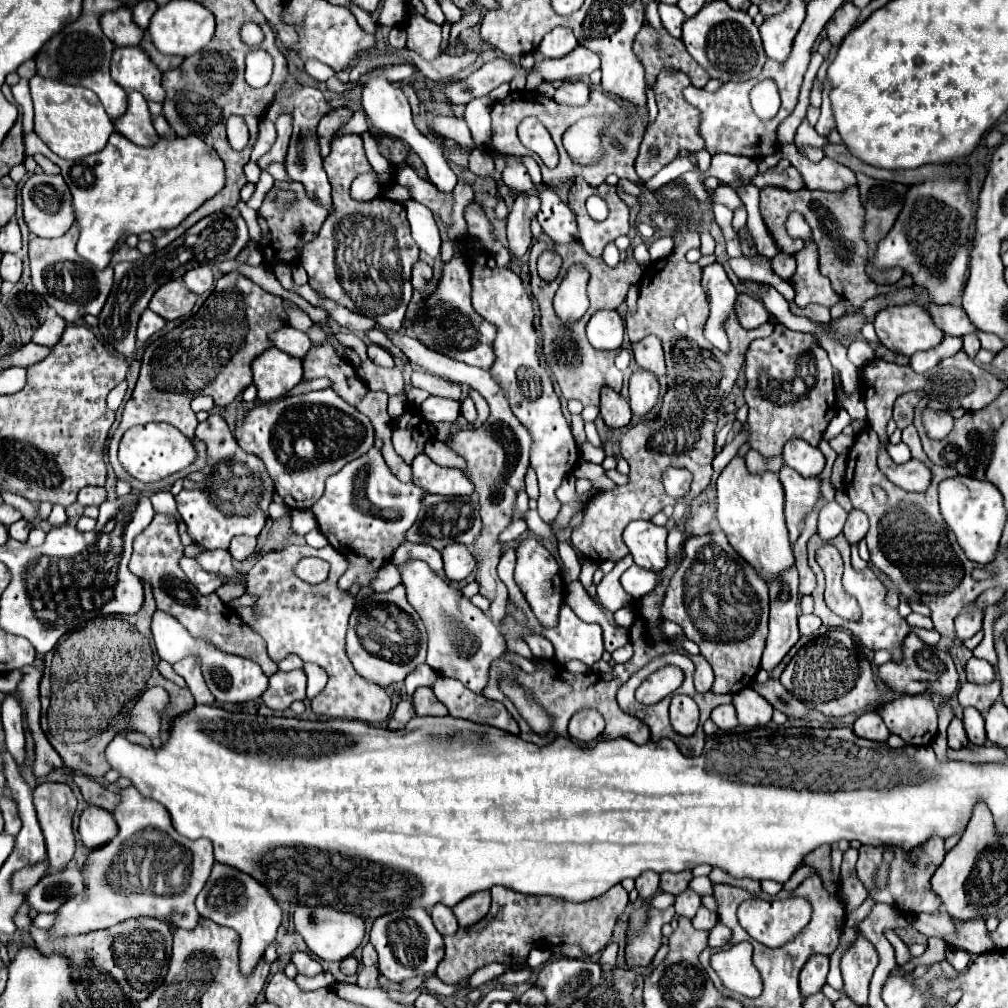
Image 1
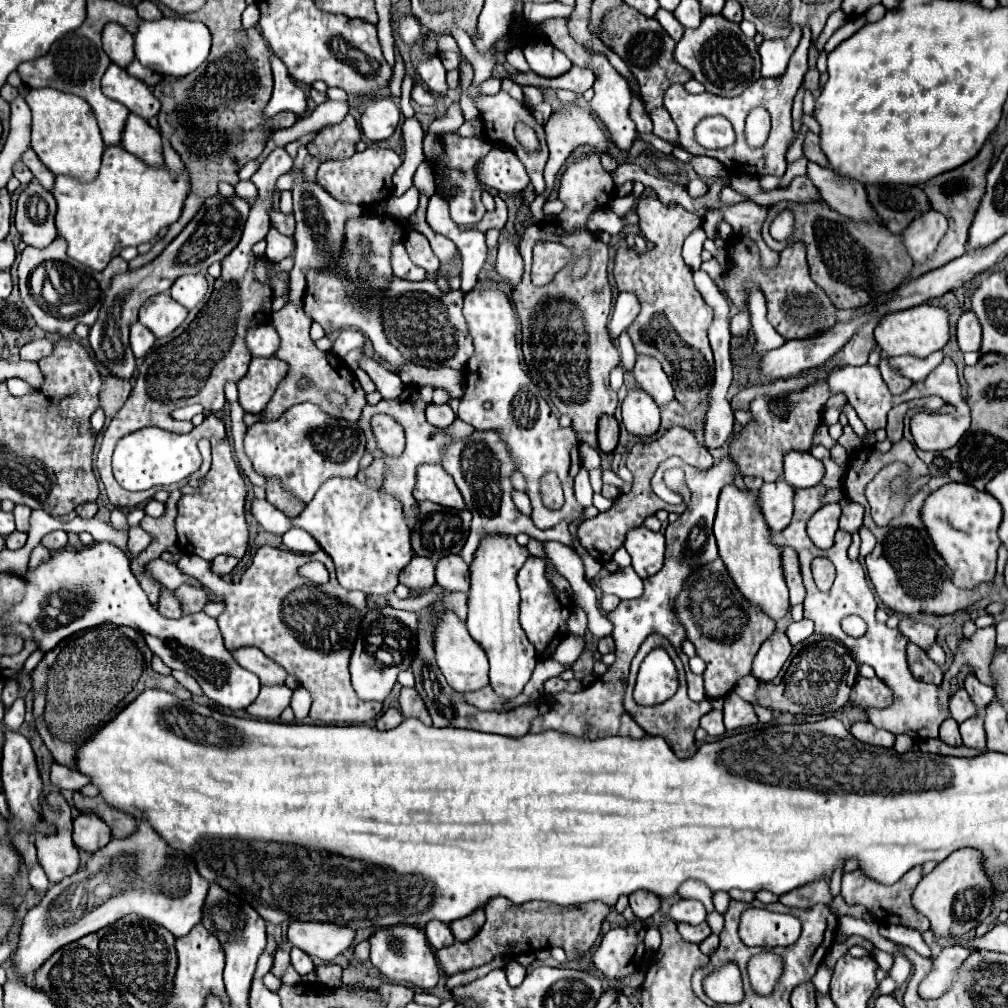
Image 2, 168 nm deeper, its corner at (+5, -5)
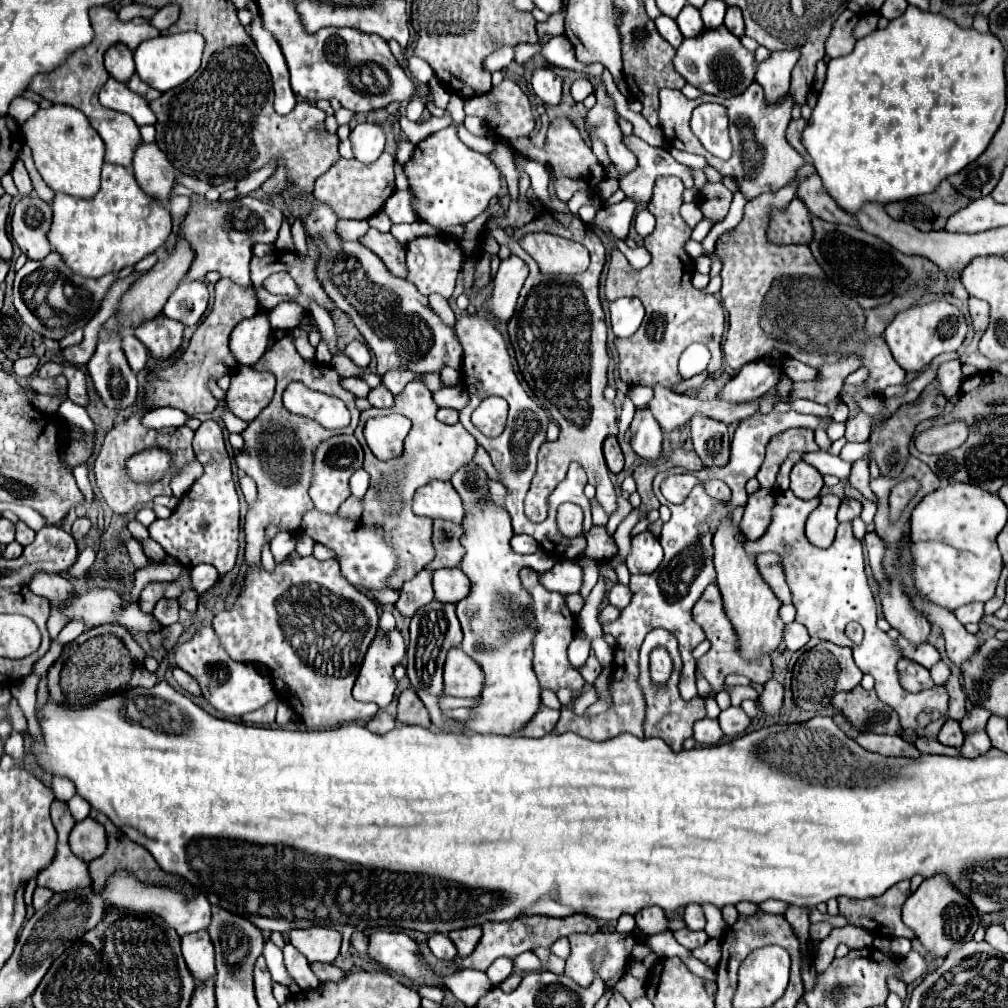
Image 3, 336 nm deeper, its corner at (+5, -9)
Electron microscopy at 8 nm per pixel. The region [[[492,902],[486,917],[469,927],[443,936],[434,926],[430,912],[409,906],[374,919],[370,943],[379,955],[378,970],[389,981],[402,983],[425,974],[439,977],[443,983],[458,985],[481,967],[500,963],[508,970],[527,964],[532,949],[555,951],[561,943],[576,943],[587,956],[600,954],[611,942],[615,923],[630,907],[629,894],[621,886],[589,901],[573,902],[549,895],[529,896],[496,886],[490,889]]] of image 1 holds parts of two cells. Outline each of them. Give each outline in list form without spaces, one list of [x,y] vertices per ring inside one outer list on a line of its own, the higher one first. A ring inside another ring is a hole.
[[[496,886],[490,889],[492,902],[486,917],[469,927],[459,927],[457,932],[444,936],[444,957],[434,976],[443,983],[458,985],[481,967],[500,963],[508,970],[516,970],[527,964],[532,949],[555,951],[561,943],[576,943],[587,956],[600,954],[611,942],[615,923],[630,907],[629,894],[621,886],[589,901],[573,902],[549,895],[529,896]]]
[[[409,906],[374,919],[370,943],[379,955],[379,973],[399,984],[413,977],[433,975],[444,957],[444,936],[437,931],[430,912],[423,907]]]

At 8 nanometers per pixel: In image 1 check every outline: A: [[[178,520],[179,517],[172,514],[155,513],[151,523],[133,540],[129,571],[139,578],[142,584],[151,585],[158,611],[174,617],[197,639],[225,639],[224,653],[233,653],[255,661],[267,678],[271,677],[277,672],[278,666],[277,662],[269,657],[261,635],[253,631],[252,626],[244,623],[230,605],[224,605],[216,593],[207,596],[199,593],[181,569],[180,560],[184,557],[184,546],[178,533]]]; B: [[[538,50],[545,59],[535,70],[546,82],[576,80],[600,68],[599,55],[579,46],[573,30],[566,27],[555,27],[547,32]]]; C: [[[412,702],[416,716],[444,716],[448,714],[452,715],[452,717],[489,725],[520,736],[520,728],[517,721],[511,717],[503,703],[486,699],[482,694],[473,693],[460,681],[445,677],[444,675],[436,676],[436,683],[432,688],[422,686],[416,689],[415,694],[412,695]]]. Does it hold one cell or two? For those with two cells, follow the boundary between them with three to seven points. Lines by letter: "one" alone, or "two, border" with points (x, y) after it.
A: one
B: two, border (577, 43), (569, 52), (562, 56), (545, 58)
C: two, border (432, 688), (433, 694), (447, 708), (448, 713)

